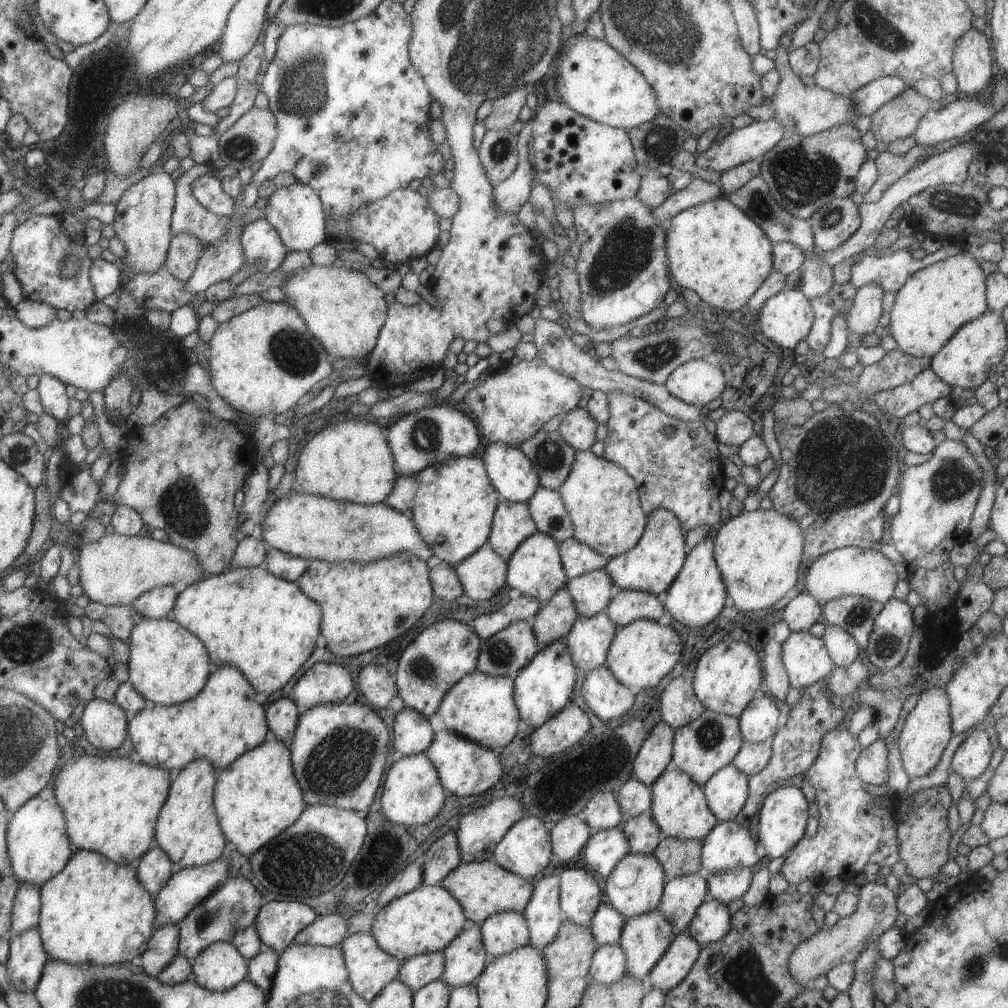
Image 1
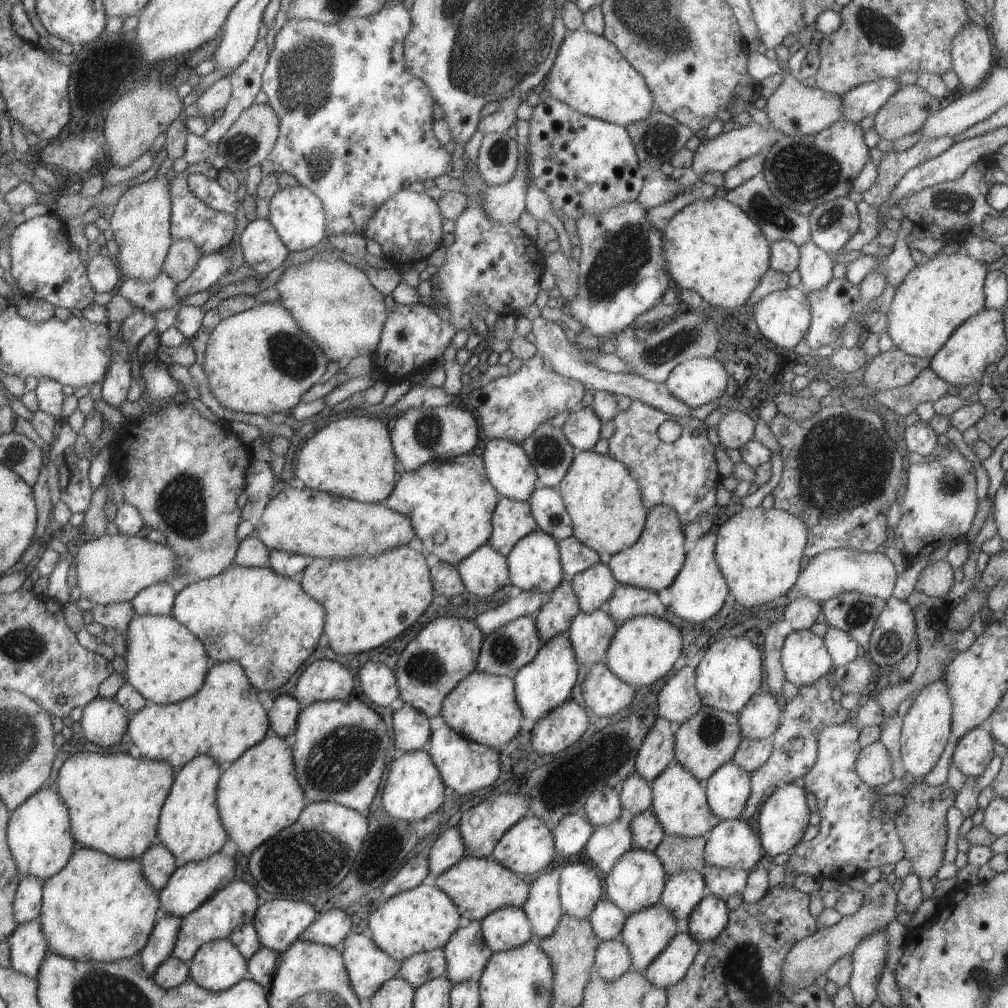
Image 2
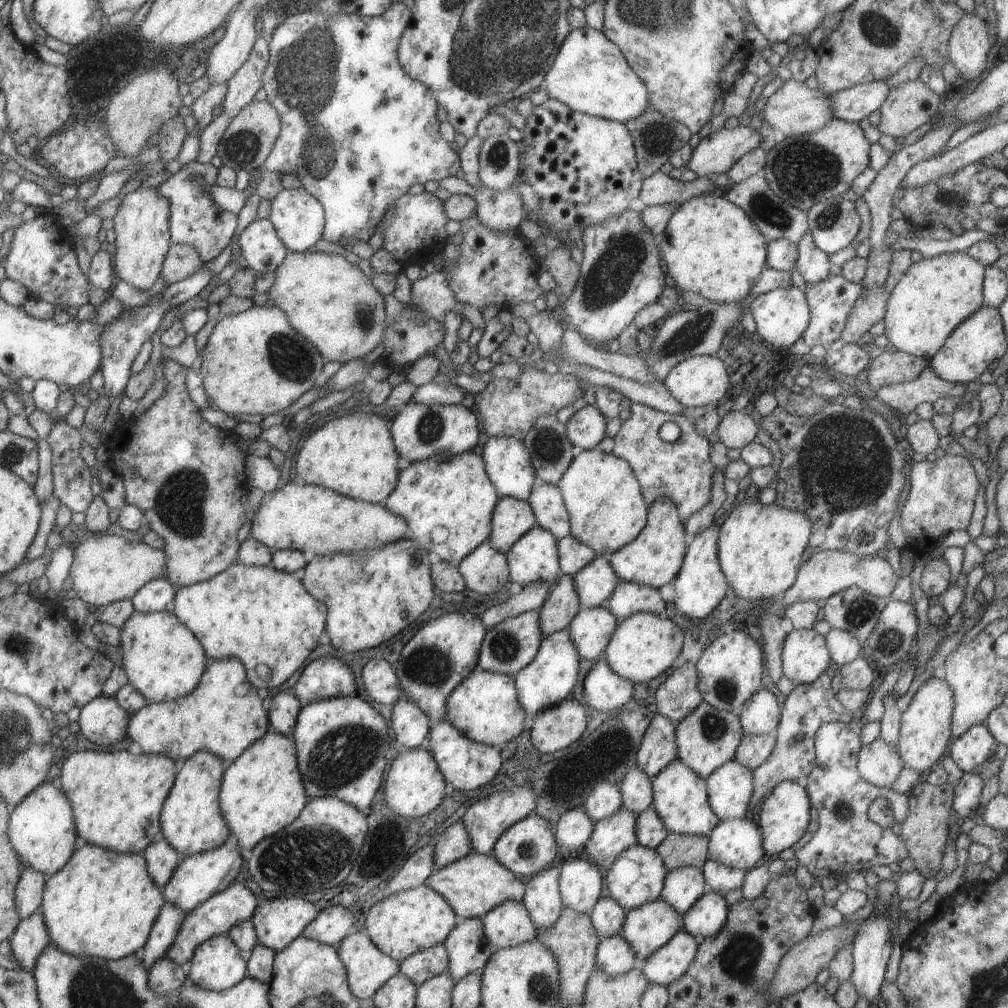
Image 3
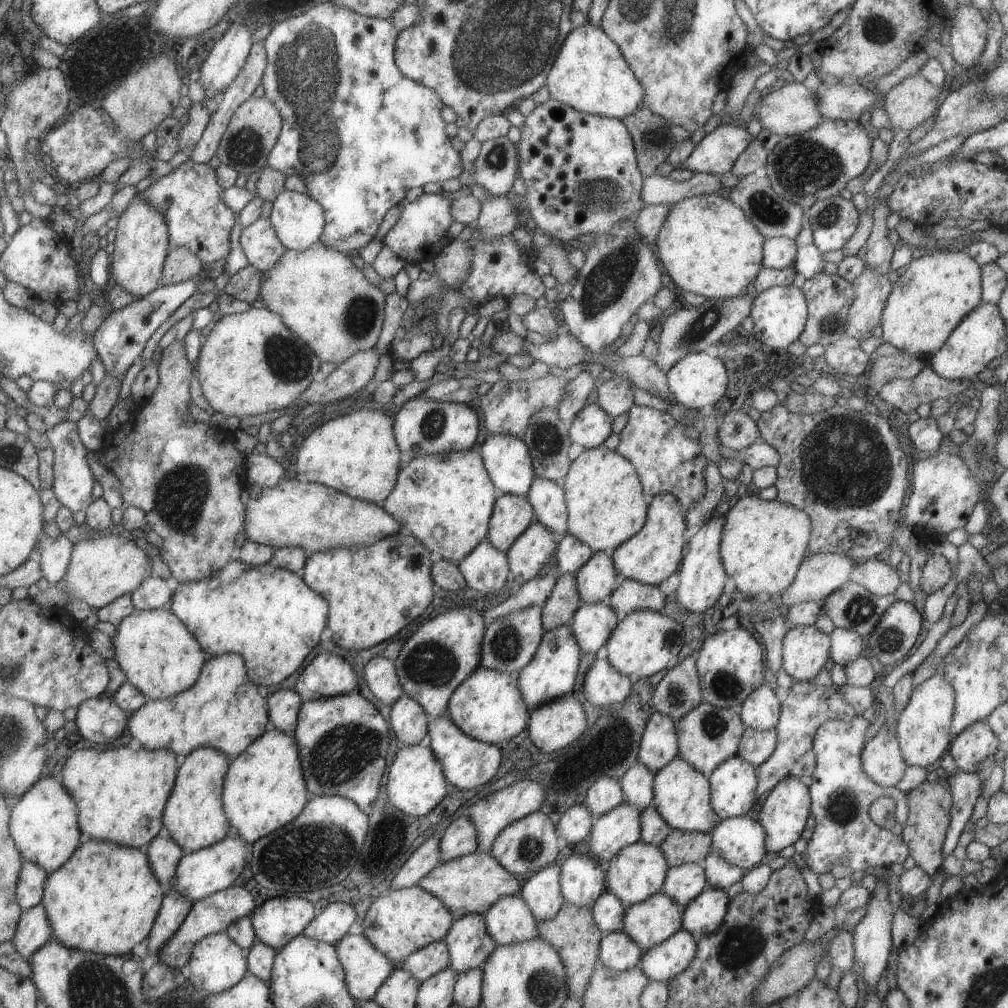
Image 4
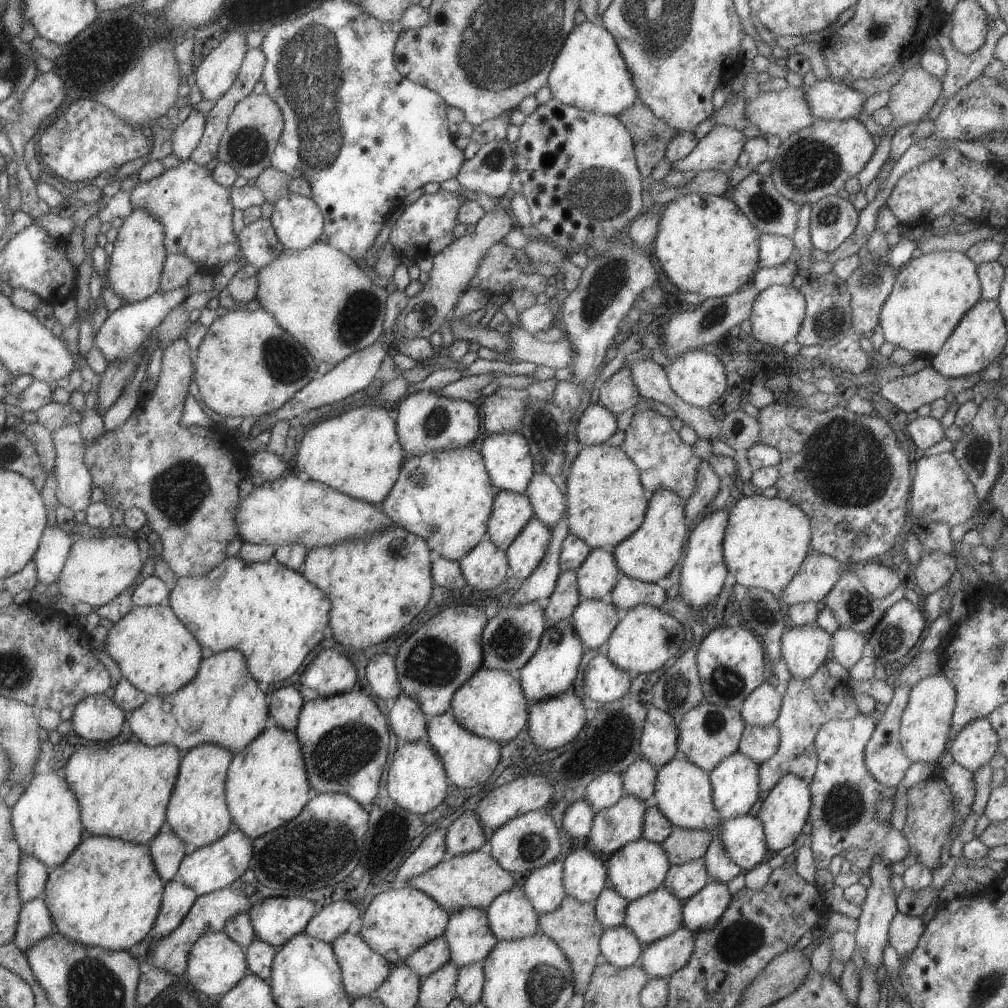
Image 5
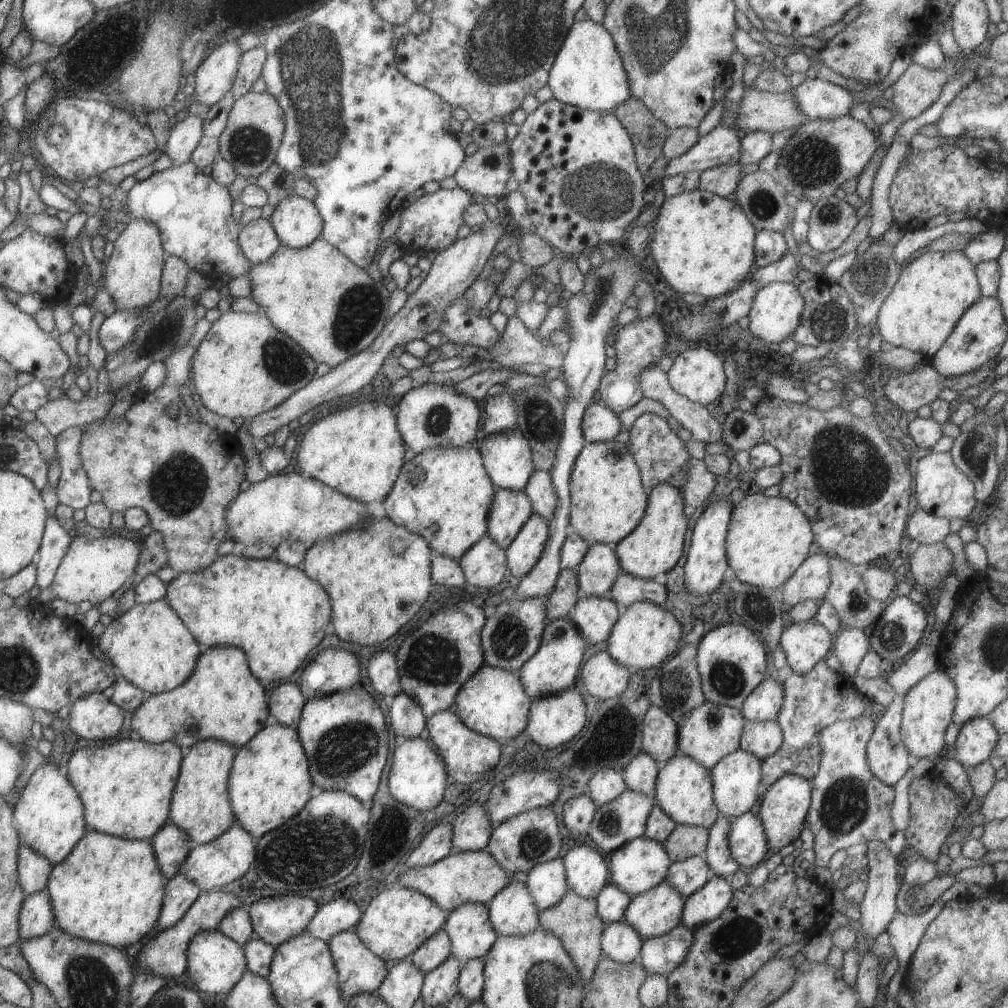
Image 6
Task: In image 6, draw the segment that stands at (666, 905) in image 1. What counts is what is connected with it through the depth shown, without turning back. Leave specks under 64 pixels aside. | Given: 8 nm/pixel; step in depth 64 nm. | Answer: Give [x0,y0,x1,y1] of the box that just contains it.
[667,854,713,898]

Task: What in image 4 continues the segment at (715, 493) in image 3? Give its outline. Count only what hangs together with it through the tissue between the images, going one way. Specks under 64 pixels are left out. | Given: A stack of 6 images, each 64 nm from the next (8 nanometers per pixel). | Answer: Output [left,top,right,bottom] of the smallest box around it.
[684,461,724,541]

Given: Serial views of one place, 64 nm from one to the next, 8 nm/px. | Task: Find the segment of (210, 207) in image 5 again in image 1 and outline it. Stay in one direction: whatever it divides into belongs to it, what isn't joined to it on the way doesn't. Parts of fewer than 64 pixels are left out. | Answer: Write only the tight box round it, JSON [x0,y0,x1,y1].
[170,164,229,249]

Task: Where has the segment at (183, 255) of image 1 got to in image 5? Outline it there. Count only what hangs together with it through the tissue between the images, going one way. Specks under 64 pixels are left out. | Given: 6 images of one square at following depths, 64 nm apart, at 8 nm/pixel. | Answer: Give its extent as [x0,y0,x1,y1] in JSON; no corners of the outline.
[159,254,198,292]

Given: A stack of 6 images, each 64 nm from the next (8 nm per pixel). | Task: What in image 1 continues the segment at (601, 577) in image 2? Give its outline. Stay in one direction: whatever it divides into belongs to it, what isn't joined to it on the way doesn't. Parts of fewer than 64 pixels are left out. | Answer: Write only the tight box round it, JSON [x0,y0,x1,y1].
[564,568,611,618]

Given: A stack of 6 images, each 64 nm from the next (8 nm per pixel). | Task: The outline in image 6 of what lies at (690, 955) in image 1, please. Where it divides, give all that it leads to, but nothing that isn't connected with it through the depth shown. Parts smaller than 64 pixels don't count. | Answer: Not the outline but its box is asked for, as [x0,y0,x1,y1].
[638,923,693,975]

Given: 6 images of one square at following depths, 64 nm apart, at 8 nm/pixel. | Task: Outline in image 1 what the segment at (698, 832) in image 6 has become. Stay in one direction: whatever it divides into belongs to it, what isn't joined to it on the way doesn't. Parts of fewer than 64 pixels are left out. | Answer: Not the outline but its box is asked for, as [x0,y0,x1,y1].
[652,834,703,882]

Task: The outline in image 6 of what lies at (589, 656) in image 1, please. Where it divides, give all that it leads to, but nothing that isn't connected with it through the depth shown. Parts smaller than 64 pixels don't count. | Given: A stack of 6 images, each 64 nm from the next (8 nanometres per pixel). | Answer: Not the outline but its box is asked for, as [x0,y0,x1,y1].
[566,595,621,646]

